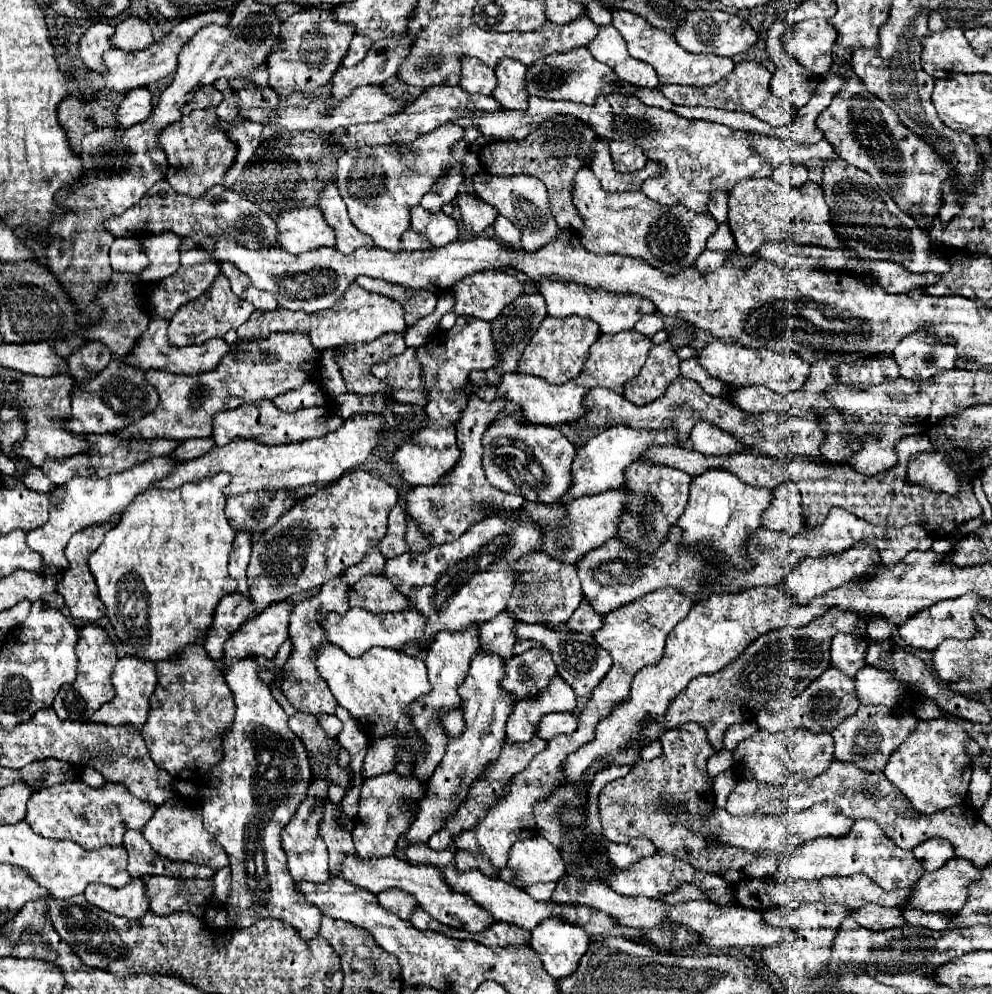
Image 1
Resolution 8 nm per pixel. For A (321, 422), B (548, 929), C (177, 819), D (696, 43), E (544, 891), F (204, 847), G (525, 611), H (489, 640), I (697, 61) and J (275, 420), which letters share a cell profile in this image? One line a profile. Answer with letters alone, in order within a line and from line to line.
A J
B
C F
D
E
G
H
I

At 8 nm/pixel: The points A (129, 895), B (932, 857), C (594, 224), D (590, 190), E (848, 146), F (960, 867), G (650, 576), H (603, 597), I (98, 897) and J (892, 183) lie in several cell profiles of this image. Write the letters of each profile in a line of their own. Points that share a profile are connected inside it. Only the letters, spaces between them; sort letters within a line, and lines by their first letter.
A I
B
C D
E J
F
G H

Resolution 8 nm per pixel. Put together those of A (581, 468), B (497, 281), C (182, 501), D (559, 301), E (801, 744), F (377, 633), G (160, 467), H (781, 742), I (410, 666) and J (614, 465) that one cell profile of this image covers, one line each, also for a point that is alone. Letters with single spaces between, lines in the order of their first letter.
A J
B
C
D
E H
F
G
I

